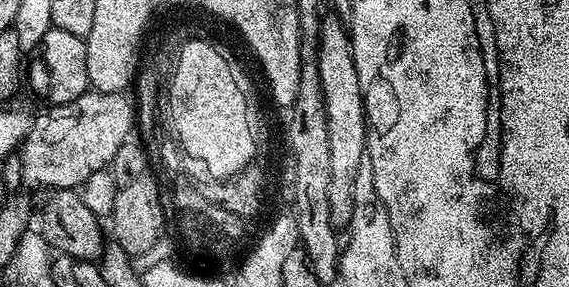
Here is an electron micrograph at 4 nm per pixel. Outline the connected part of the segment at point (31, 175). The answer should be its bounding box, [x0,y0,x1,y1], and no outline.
[20,89,136,191]

